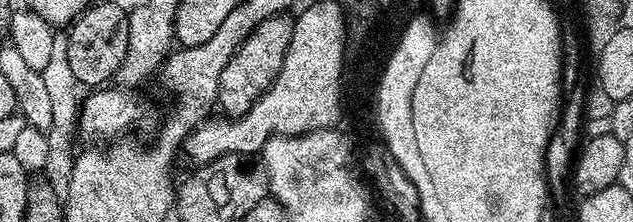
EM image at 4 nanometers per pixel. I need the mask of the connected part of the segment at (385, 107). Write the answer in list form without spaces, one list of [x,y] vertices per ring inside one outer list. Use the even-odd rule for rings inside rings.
[[[429,17],[425,20],[410,18],[406,25],[410,32],[400,52],[396,57],[387,57],[384,64],[386,68],[381,71],[380,82],[383,87],[381,99],[377,104],[382,109],[384,127],[390,136],[391,147],[388,151],[397,158],[403,172],[414,183],[421,199],[424,192],[428,192],[428,164],[424,164],[424,152],[420,152],[420,136],[416,136],[416,92],[420,92],[420,80],[424,80],[424,72],[428,72],[428,64],[436,60],[436,51],[444,48],[444,40],[452,36],[452,28],[456,28],[456,22],[451,19],[441,28]]]

